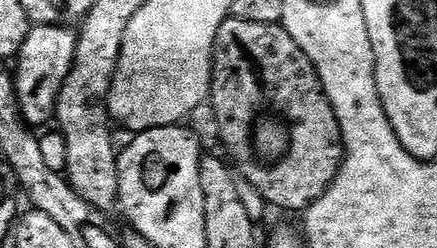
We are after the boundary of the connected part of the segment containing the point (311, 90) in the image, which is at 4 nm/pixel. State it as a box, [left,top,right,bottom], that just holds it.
[209,18,343,213]

